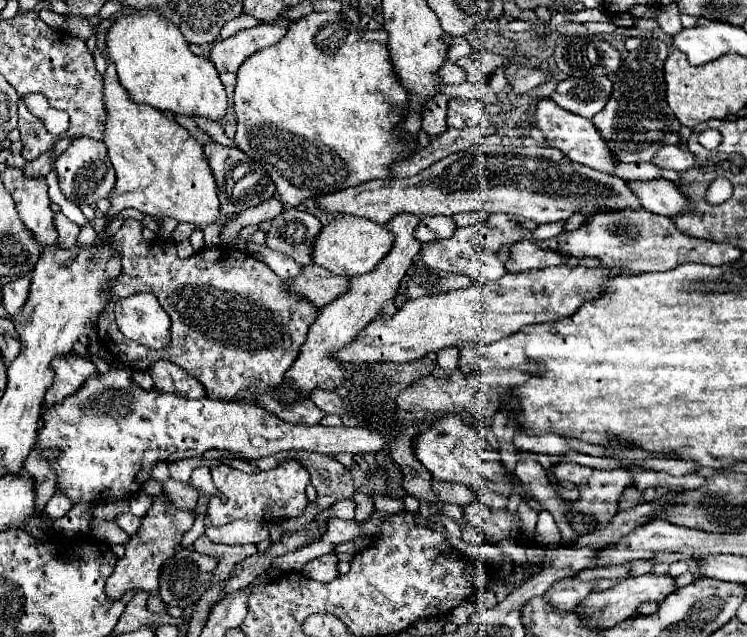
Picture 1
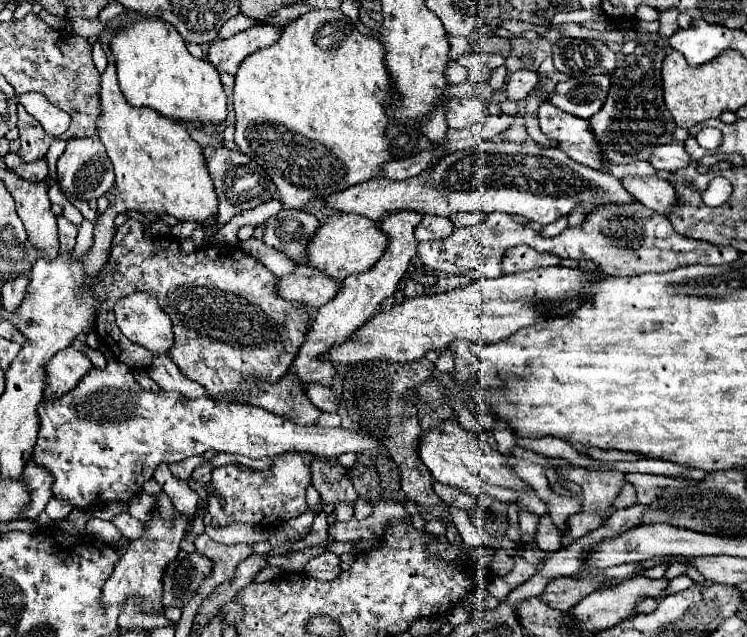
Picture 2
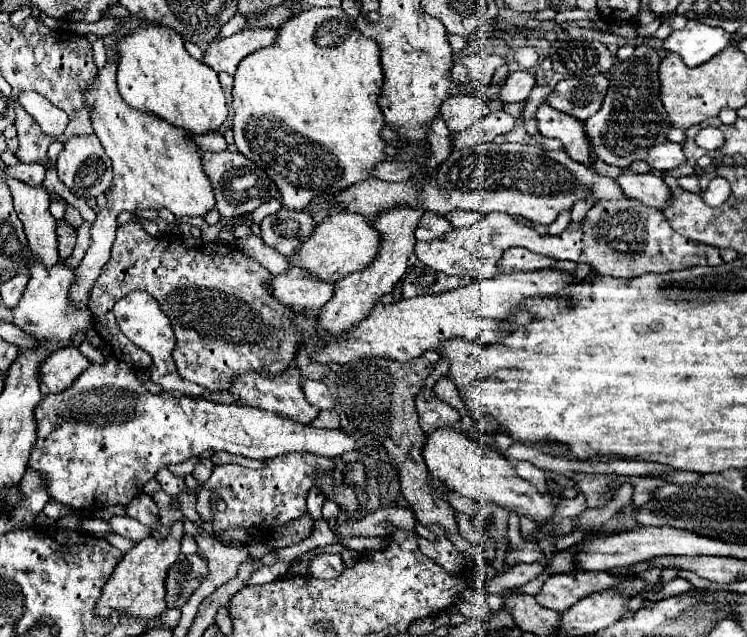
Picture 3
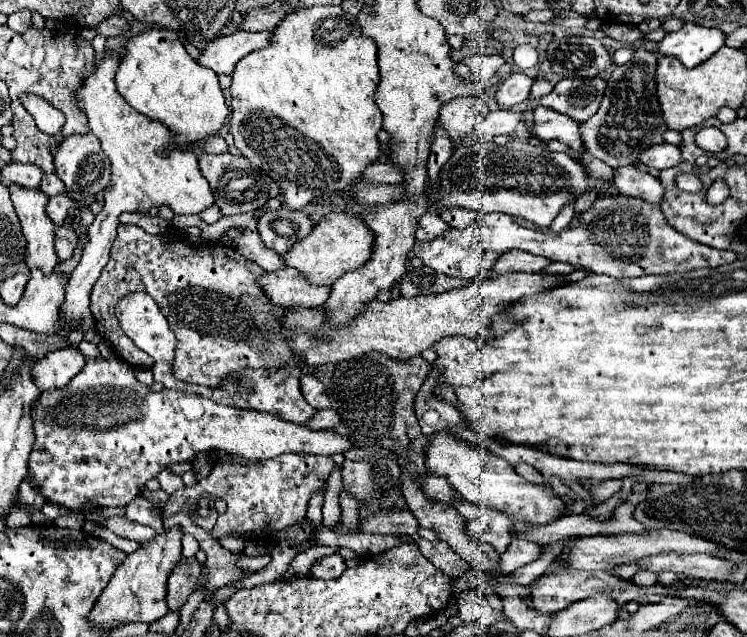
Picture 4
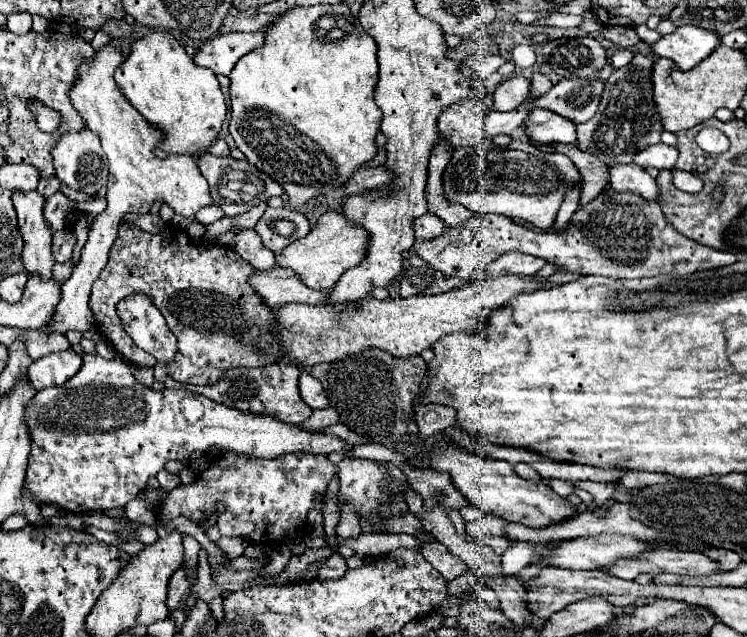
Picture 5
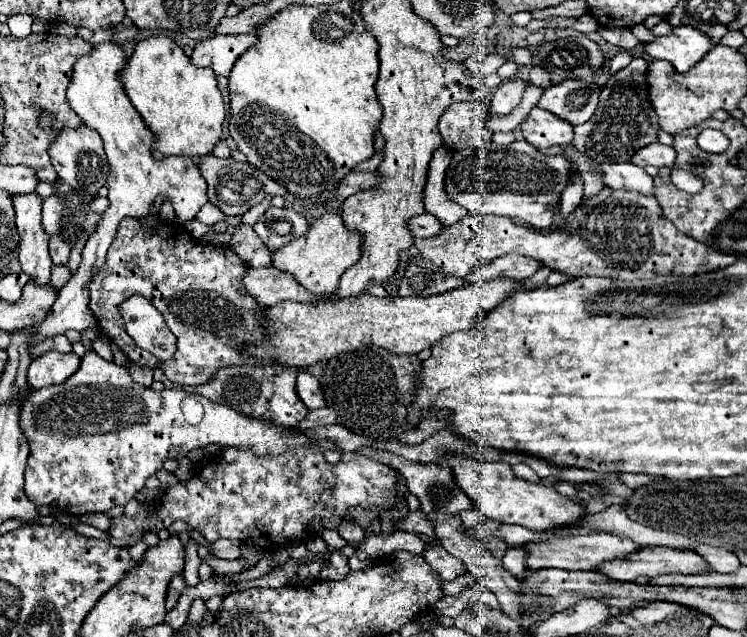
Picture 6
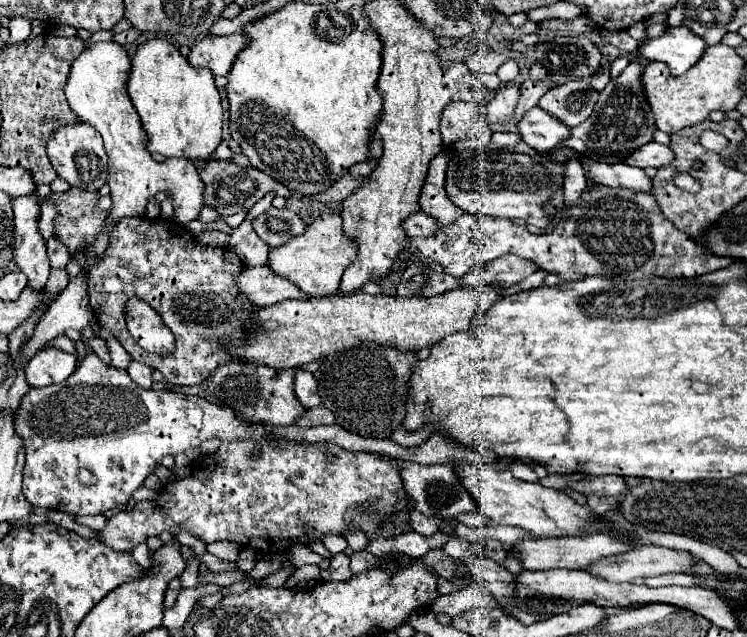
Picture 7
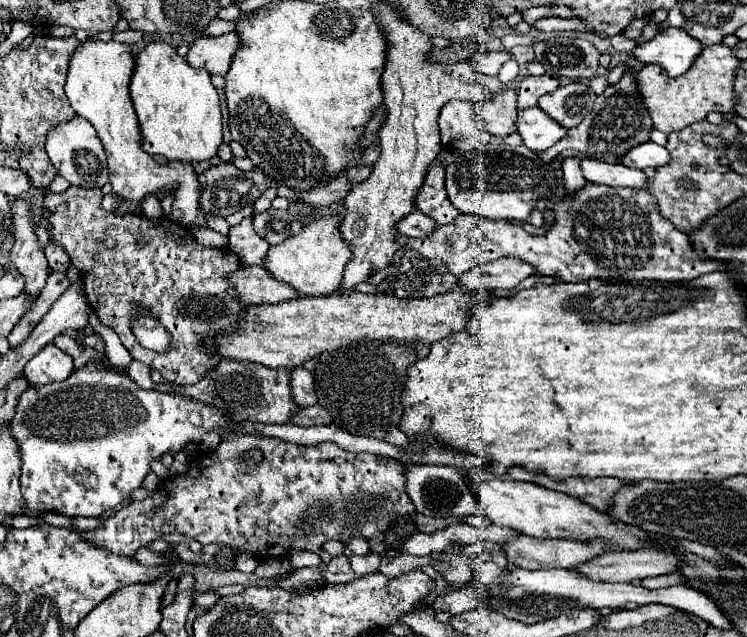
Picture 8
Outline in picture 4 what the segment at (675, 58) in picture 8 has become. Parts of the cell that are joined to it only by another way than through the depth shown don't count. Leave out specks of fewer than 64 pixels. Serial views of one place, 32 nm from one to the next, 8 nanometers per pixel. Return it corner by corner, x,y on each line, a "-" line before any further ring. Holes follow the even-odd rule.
686,22
682,30
670,32
658,46
660,54
676,56
686,68
694,68
726,46
726,34
718,28
706,28

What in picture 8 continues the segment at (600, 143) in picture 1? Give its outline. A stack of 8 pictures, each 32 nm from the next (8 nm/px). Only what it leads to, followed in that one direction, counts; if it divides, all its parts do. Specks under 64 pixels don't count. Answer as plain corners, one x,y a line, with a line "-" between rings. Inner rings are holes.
538,106
520,112
516,126
518,126
518,134
522,136
524,144
528,148
532,148
532,152
548,150
550,146
554,146
558,140
562,140
568,134
568,130
564,126
560,126
556,120
552,120

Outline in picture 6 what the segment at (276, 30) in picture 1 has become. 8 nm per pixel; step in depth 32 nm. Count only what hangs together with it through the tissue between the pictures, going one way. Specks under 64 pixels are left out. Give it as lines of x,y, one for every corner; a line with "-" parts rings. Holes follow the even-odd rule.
228,34
228,36
214,36
200,42
190,56
194,66
212,68
216,76
228,76
236,60
258,44
256,34

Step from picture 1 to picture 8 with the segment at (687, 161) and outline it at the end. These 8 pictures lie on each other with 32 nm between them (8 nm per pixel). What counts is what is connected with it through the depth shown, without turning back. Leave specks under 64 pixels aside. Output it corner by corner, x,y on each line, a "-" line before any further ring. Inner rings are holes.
648,142
648,144
640,144
640,148
632,148
632,152
628,152
628,156
624,156
624,160
620,162
624,166
644,170
644,168
658,168
668,164
668,156
670,152
664,146

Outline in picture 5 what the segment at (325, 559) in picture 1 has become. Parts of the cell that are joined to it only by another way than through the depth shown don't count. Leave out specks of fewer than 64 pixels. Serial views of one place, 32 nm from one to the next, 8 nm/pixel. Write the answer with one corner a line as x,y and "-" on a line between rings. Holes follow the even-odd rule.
334,552
330,558
326,558
324,562
322,562
322,566
316,570
316,576
320,578
320,580
336,580
336,578
340,578
340,576
344,576
344,572
346,572
348,568
346,568
346,560
338,554
338,552

